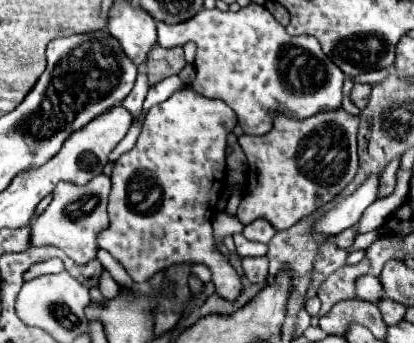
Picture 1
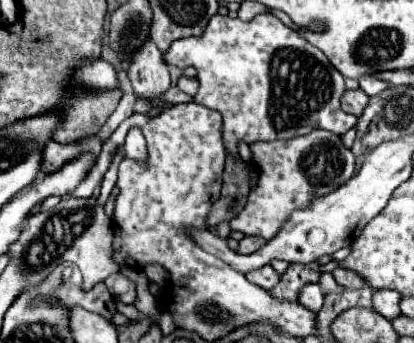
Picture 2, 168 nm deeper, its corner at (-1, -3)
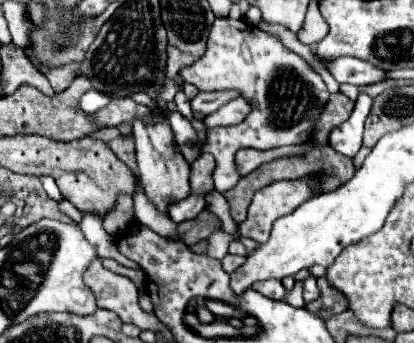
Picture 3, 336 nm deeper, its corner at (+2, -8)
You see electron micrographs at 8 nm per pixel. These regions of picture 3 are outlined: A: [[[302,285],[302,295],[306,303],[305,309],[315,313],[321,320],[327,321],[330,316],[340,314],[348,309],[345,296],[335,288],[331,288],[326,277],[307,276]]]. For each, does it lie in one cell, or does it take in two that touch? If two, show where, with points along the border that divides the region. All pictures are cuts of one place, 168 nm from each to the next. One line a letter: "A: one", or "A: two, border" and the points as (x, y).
A: two, border (318, 278), (316, 284), (319, 296), (313, 301), (306, 303)

